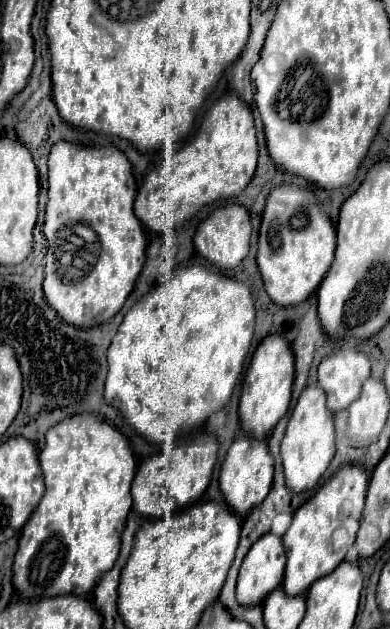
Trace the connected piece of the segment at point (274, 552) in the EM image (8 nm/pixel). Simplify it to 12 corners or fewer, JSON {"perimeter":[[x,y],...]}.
{"perimeter":[[265,534],[247,552],[237,600],[259,606],[283,582],[283,540]]}

